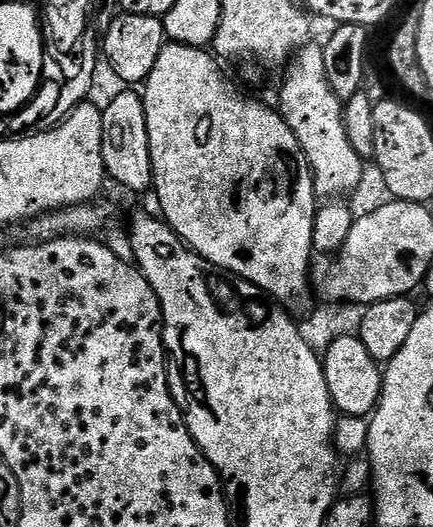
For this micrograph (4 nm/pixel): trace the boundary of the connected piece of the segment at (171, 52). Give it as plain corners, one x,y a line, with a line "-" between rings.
166,42
162,52
155,61
155,68
143,83
143,99
145,113
147,114
147,134
151,142
151,162
153,163
153,188
157,192
157,200
161,203
160,215
166,224
185,241
192,251
196,252
206,265
214,269
222,268
225,272
234,272
244,283
252,284
254,289
270,292
274,301
289,306
292,300
301,300
311,292
311,264
309,259
314,259
315,253
312,244
312,230
316,214
319,209
319,197
313,188
313,171
309,169
309,159
303,154
295,134
287,126
276,107
268,108
257,100
248,100
243,93
221,73
221,68
216,64
212,51
205,48
192,48
186,44

